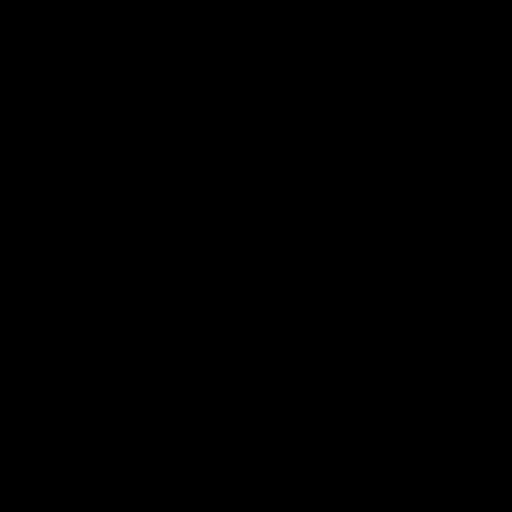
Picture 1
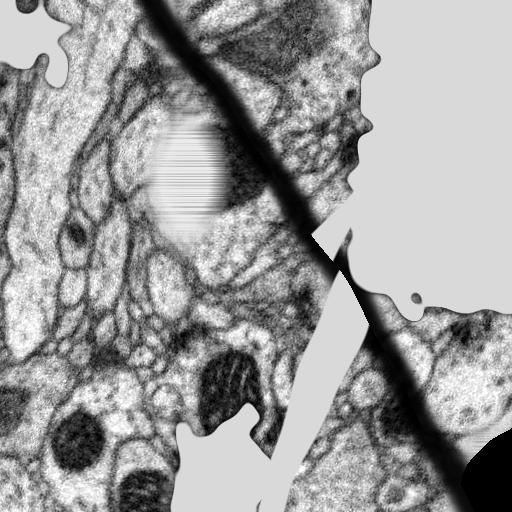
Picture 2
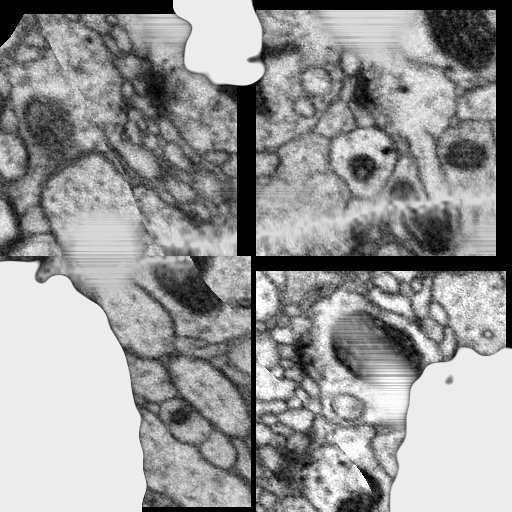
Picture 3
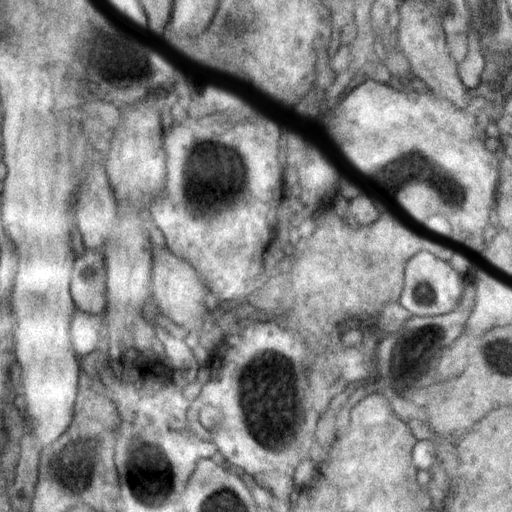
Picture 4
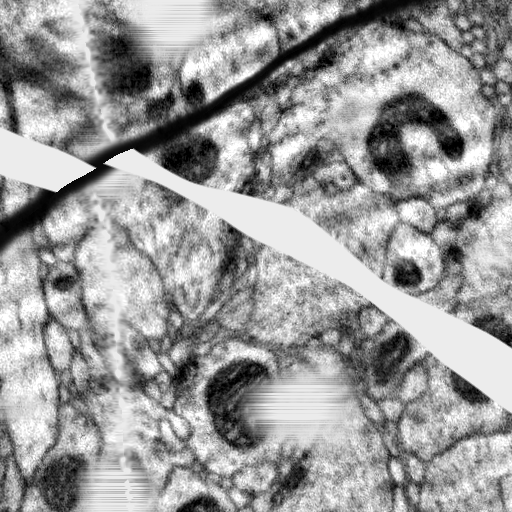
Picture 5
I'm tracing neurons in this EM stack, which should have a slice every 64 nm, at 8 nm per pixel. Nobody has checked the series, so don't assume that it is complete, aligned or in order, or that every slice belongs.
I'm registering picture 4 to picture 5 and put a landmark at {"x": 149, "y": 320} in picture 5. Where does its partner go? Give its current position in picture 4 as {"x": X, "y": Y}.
{"x": 180, "y": 306}

